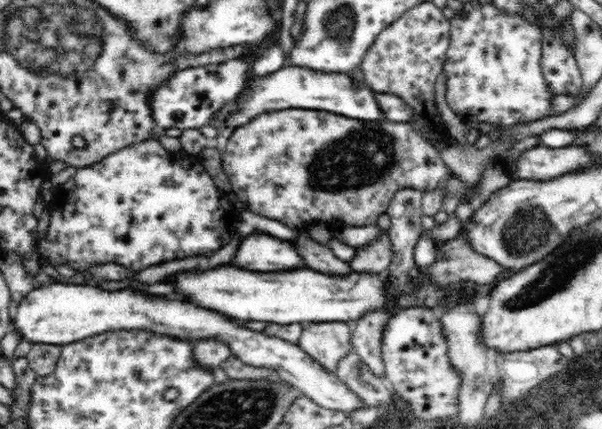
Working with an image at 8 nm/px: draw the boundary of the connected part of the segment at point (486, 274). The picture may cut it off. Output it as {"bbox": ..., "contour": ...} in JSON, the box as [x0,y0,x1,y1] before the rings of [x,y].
{"bbox":[419,235,507,288],"contour":[[[465,235],[439,243],[435,263],[419,267],[434,284],[447,288],[451,282],[471,280],[477,284],[495,284],[507,271],[498,262],[473,250]]]}

